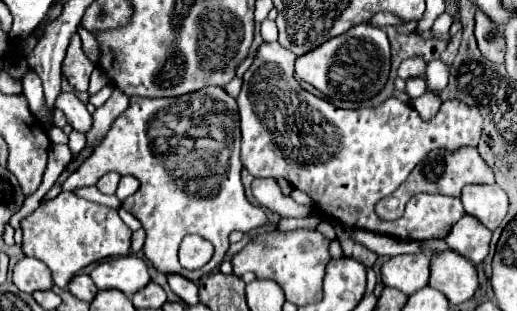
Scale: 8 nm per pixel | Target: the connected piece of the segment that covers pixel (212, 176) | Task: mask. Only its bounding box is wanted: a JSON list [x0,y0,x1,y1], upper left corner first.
[62,86,268,282]

